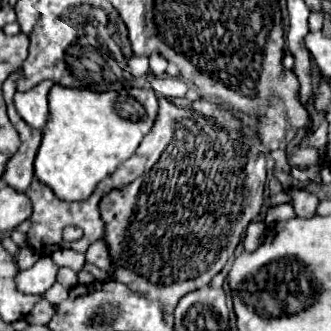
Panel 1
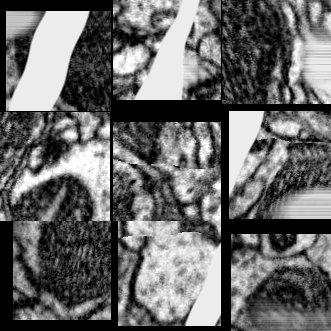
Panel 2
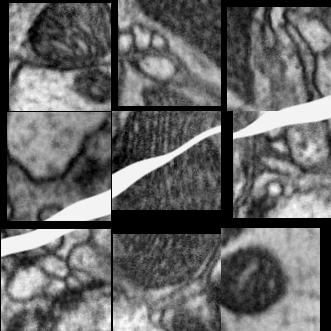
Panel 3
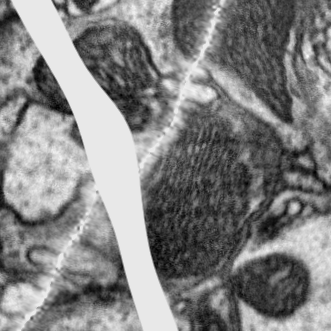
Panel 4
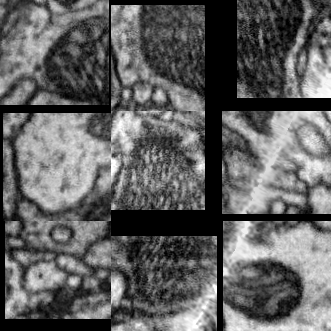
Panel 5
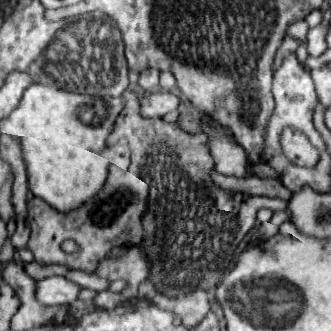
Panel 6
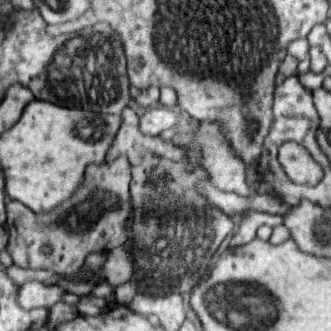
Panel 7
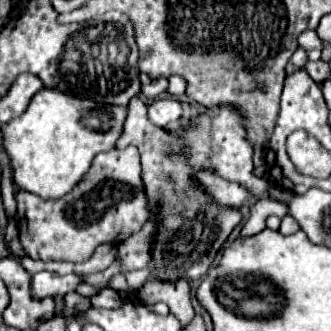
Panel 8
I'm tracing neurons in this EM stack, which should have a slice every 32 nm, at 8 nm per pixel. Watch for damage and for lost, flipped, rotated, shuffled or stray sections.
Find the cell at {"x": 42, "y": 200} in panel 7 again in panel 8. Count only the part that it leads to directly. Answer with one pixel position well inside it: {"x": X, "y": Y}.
{"x": 51, "y": 147}

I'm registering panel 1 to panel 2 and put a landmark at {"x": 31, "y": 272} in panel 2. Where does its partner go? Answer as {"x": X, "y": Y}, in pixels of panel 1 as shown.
{"x": 117, "y": 251}

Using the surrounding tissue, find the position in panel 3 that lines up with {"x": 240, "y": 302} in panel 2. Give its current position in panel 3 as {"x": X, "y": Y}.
{"x": 22, "y": 36}

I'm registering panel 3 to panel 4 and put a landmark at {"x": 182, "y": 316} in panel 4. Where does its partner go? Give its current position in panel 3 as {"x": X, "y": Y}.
{"x": 160, "y": 326}

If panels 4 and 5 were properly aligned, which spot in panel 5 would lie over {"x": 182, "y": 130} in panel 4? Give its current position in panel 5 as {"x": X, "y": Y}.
{"x": 137, "y": 141}

